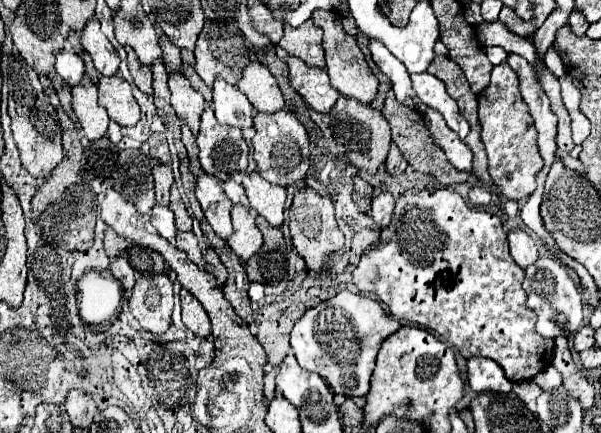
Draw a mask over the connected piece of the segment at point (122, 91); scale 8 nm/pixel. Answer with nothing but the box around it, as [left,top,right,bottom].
[99,76,139,128]

